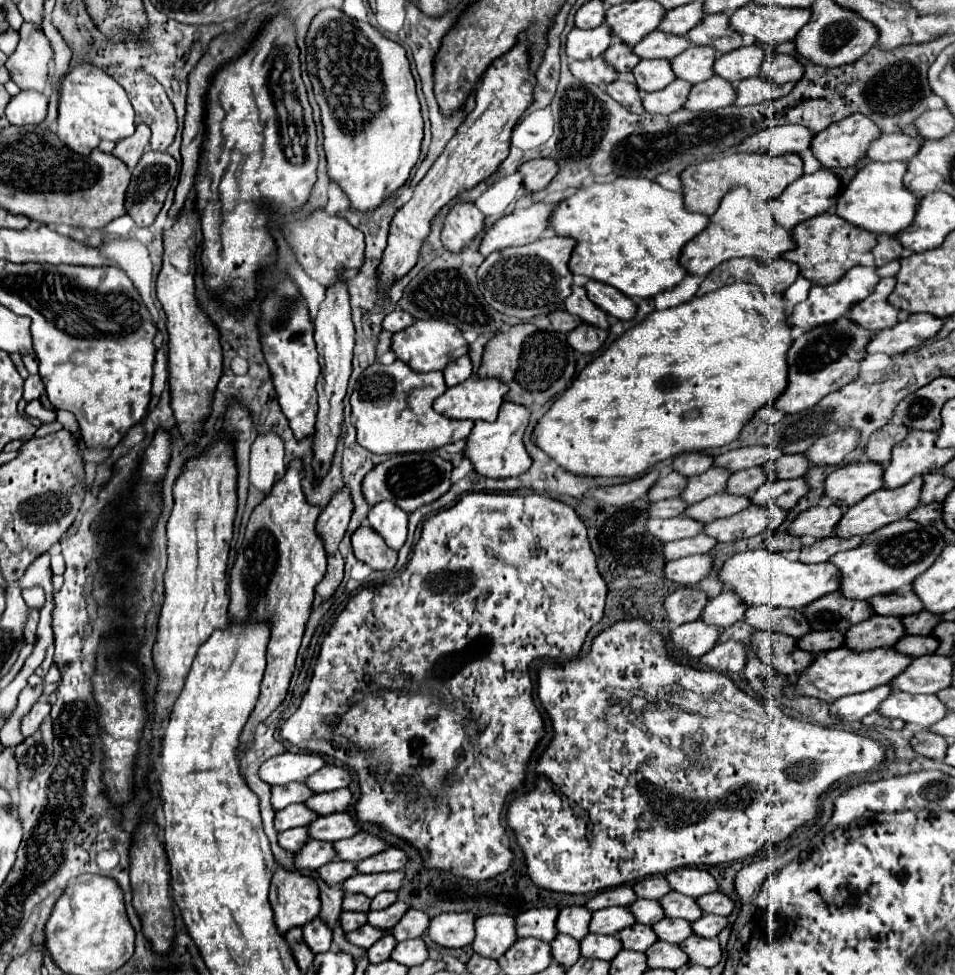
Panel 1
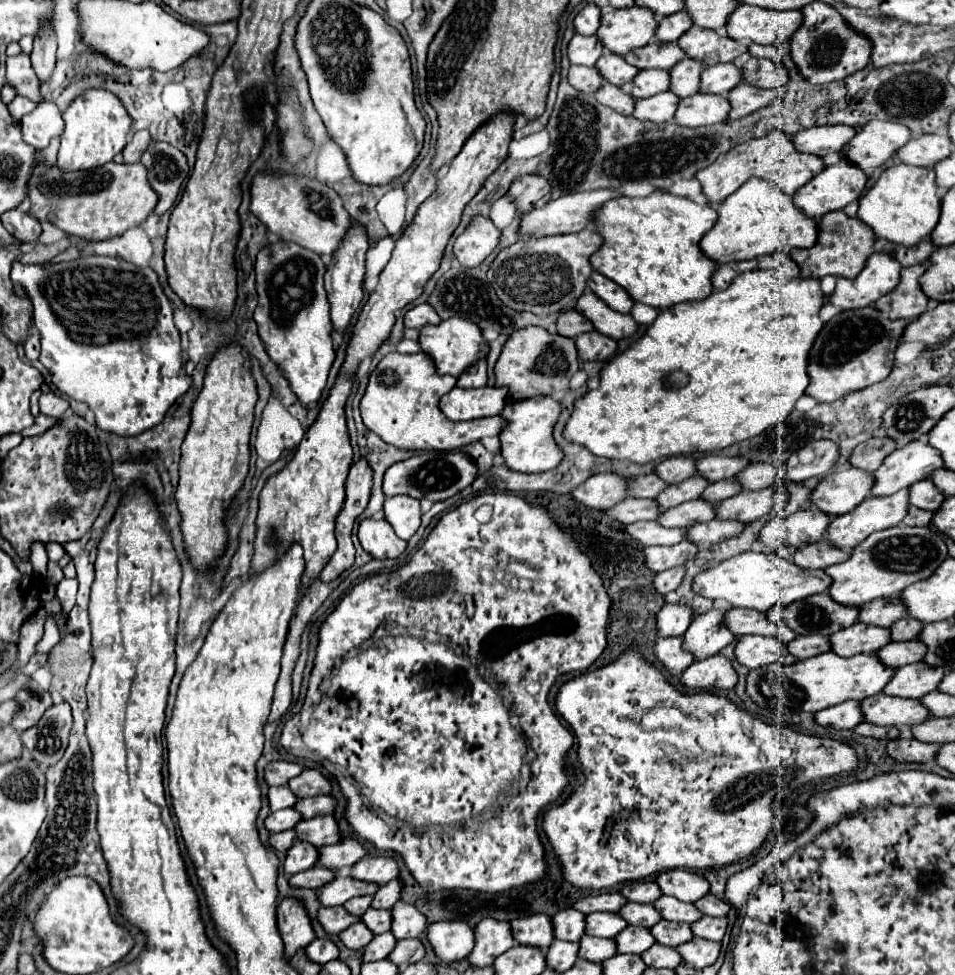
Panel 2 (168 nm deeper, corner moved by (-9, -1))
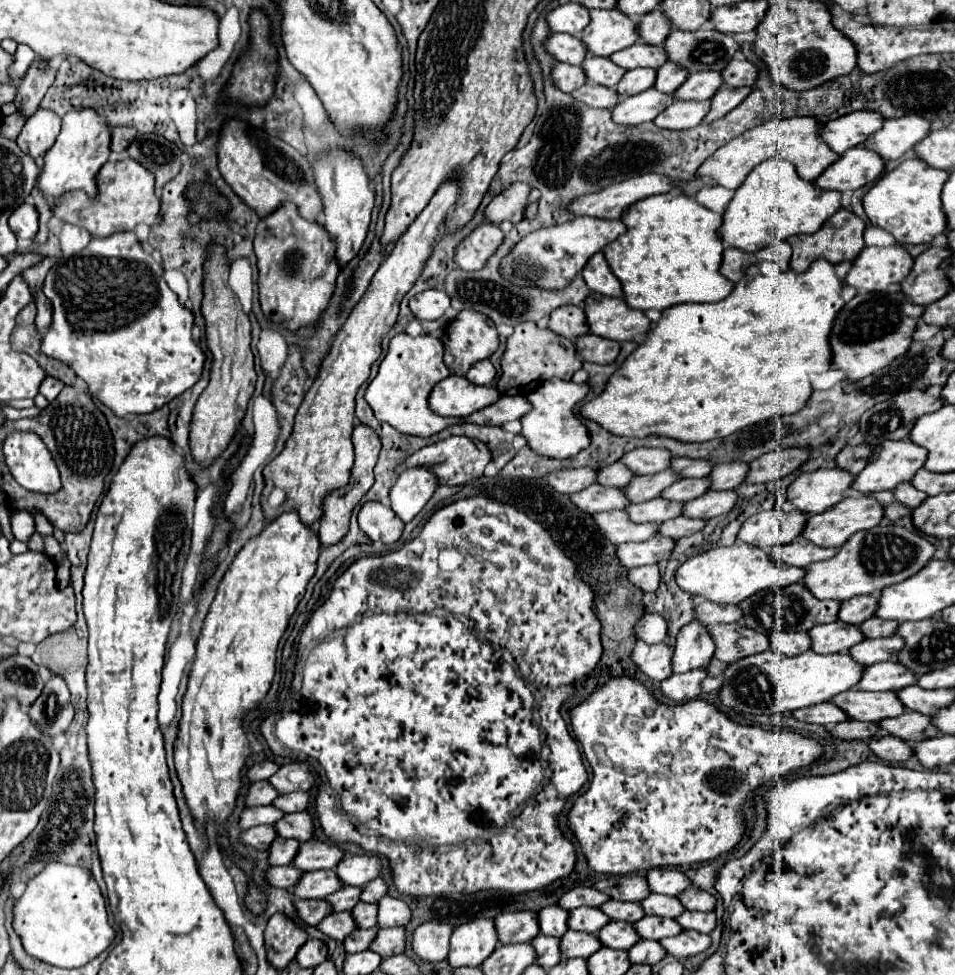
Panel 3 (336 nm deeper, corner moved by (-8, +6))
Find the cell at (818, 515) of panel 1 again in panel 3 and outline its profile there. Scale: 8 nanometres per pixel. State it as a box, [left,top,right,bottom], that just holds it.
[737,511,807,551]

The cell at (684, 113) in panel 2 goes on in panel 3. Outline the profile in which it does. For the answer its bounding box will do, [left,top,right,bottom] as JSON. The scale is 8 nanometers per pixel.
[653,101,709,129]

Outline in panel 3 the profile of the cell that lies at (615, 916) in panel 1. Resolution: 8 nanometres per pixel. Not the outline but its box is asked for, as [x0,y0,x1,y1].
[569,907,609,933]

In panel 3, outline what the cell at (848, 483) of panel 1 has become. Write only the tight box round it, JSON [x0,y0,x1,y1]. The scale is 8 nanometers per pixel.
[785,467,853,515]

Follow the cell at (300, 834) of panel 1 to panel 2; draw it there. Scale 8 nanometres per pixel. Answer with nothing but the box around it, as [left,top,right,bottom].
[270,830,296,852]

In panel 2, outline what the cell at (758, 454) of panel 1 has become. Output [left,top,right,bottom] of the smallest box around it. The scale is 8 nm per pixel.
[698,456,750,482]

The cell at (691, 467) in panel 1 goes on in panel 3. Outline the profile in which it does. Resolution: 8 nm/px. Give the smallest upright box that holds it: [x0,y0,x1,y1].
[621,449,671,475]

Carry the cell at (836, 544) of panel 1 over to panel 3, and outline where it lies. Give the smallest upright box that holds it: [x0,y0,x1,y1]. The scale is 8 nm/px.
[769,539,837,569]

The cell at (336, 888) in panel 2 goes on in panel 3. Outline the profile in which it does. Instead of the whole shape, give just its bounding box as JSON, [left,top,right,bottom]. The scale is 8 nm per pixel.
[293,869,341,899]

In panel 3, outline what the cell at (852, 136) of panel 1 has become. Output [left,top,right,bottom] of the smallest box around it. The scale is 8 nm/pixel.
[867,115,931,159]

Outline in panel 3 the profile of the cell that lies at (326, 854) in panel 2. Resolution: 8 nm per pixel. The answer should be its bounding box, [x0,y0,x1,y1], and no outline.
[293,841,343,871]

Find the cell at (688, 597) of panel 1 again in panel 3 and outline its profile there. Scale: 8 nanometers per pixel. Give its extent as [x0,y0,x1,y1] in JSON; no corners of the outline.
[635,615,667,645]

